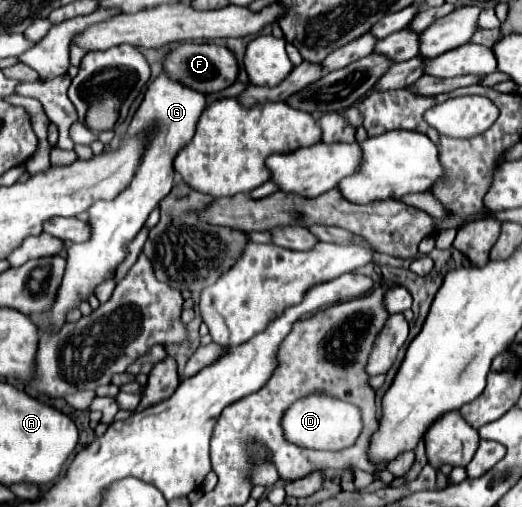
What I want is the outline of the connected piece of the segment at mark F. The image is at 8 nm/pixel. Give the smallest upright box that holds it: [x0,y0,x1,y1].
[163,44,239,94]

